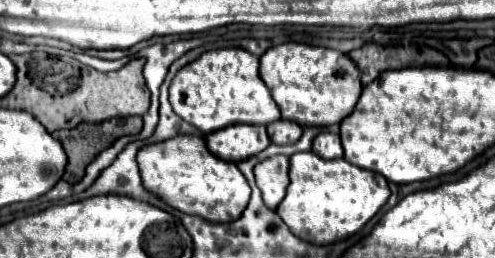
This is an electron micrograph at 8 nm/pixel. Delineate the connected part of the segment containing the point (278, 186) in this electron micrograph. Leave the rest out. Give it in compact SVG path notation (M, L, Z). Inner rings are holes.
M284 155L264 159L262 163L258 163L254 167L256 185L262 193L266 207L276 209L280 205L280 201L284 199L286 187L290 183L288 181L288 169L290 169L290 159Z

